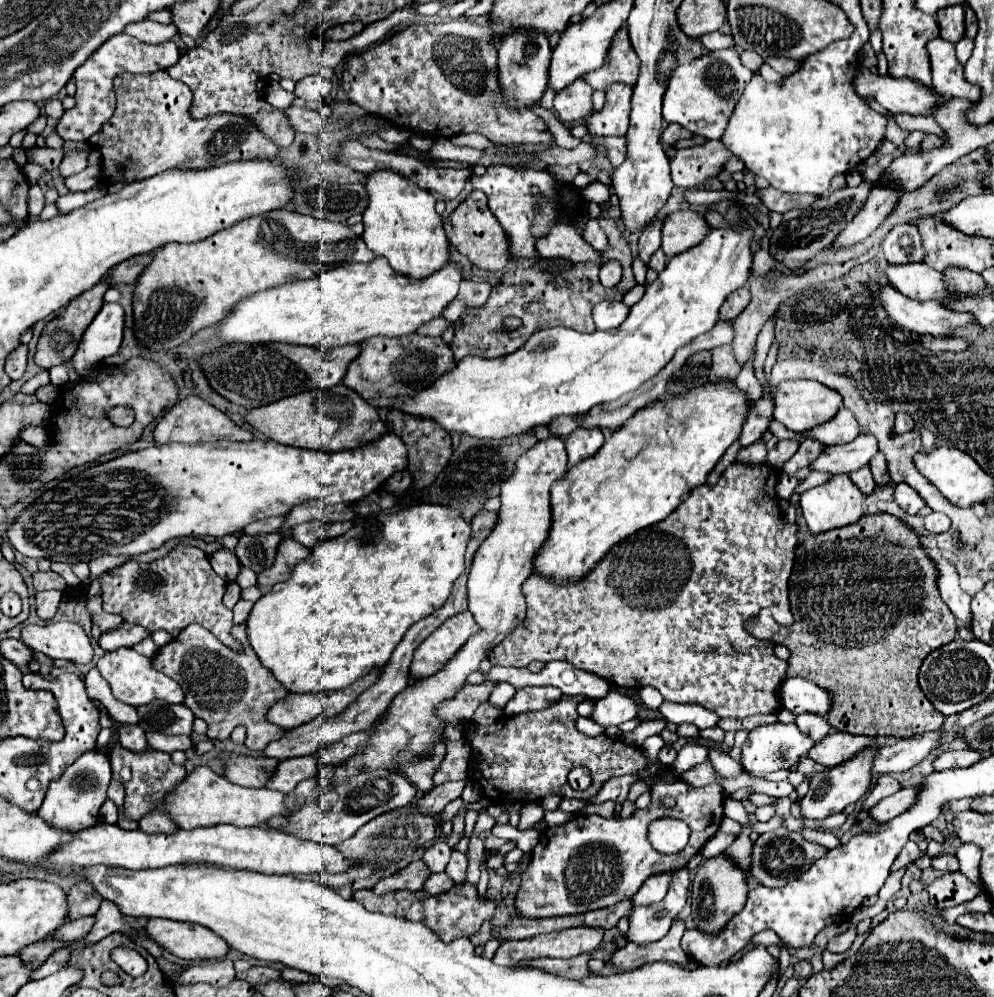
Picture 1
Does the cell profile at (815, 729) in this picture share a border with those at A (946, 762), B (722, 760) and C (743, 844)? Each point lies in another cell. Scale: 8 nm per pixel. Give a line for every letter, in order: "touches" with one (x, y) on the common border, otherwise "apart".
A: apart
B: apart
C: apart

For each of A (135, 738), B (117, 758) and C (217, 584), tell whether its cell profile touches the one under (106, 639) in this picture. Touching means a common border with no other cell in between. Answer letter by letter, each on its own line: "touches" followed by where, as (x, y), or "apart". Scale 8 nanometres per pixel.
A: apart
B: apart
C: touches (137, 625)

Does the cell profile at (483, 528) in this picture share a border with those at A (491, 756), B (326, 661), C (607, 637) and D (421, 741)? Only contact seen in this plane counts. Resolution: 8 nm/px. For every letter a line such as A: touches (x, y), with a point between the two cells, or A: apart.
A: apart
B: touches (467, 545)
C: apart
D: touches (483, 540)

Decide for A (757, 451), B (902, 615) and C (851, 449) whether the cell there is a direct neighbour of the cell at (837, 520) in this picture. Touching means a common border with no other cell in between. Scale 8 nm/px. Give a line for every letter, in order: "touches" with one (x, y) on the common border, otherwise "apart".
A: apart
B: touches (838, 527)
C: touches (841, 474)

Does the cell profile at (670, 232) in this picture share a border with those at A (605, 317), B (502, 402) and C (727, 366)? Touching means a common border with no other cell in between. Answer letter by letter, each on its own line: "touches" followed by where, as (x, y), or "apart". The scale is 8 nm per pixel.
A: apart
B: touches (693, 246)
C: apart

